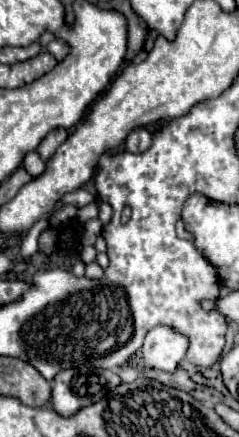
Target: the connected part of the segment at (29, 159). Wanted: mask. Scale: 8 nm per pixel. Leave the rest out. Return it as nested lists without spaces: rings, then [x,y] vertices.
[[[30,152],[30,154],[24,158],[24,168],[26,168],[32,176],[40,176],[40,174],[46,170],[46,162],[40,158],[40,154]]]

